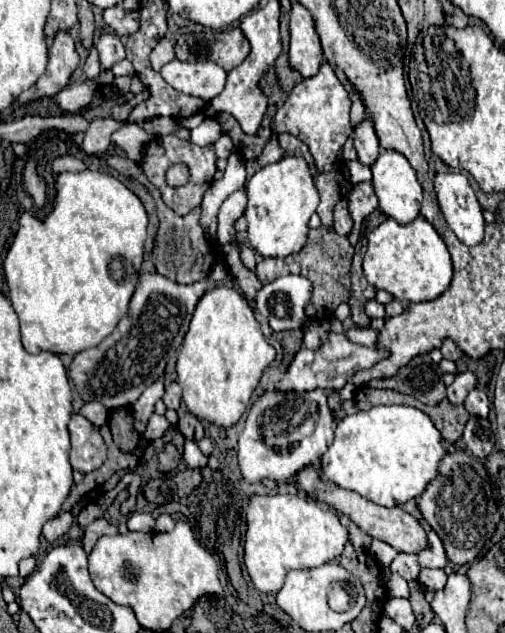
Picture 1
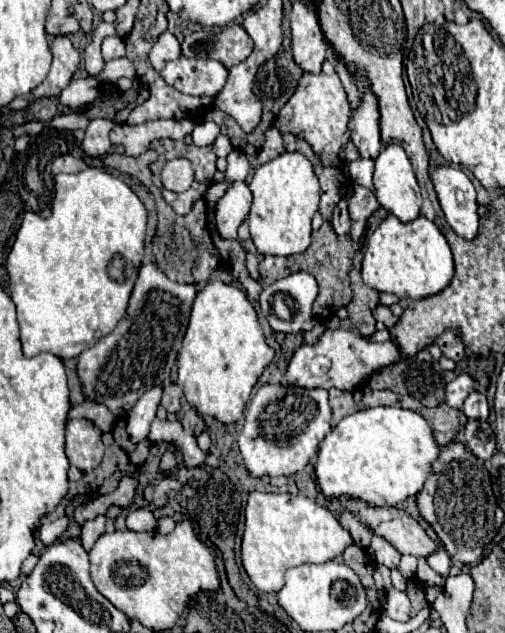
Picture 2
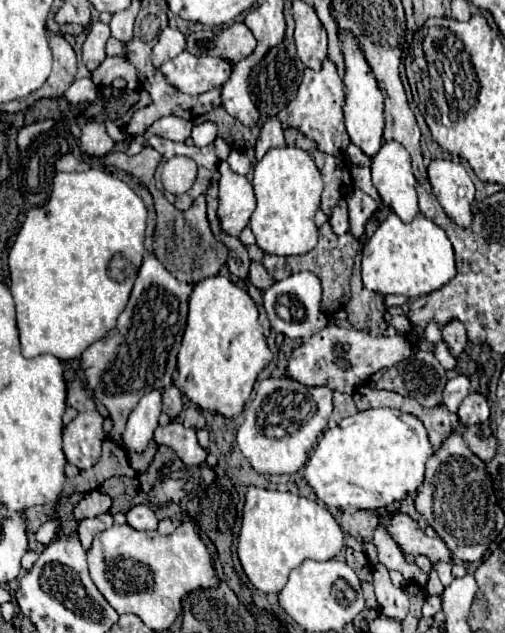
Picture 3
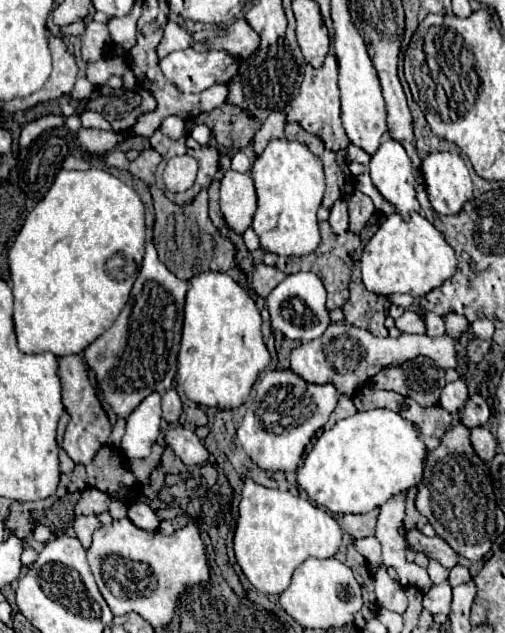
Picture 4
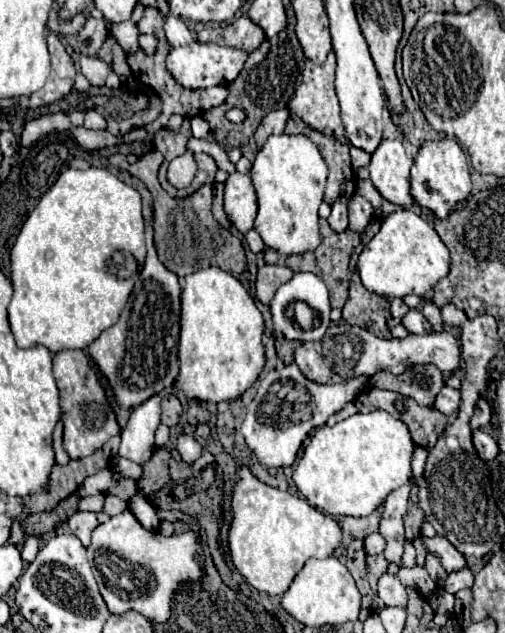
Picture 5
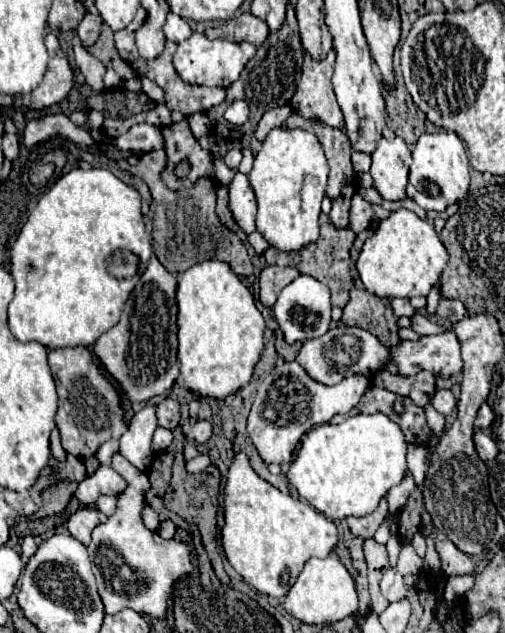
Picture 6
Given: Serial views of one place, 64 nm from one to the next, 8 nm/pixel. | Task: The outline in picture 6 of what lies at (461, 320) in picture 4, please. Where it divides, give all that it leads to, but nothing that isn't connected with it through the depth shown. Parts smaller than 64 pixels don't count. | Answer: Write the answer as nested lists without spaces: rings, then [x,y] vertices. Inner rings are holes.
[[[442,298],[440,304],[438,304],[436,316],[446,318],[446,320],[450,320],[452,324],[456,324],[456,322],[464,320],[464,318],[468,316],[468,312],[466,312],[466,308],[464,308],[464,304],[462,304],[460,300],[448,300],[448,298]]]

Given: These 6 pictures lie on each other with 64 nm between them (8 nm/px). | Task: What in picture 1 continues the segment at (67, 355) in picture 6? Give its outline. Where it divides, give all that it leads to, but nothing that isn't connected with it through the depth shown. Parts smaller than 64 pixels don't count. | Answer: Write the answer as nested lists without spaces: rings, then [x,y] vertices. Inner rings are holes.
[[[74,414],[68,424],[72,450],[70,450],[70,464],[74,470],[88,474],[102,466],[106,460],[106,444],[98,432],[98,428],[84,416]]]

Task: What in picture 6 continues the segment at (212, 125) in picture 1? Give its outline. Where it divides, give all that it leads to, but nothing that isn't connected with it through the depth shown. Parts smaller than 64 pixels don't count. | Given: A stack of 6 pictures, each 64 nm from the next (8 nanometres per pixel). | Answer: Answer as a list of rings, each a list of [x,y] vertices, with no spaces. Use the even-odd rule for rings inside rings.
[[[196,112],[196,114],[192,114],[192,116],[188,118],[188,122],[190,122],[192,134],[194,134],[196,138],[202,138],[202,136],[206,136],[206,134],[210,132],[210,128],[212,128],[210,120],[208,120],[208,118],[206,118],[206,114],[202,114],[202,112]]]

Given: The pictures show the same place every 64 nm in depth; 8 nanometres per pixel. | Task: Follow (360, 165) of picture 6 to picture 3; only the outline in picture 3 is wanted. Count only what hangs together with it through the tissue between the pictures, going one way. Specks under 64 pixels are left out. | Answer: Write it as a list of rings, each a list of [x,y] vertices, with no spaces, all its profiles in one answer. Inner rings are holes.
[[[354,144],[348,146],[348,150],[346,150],[346,160],[348,160],[350,164],[370,164],[370,160],[364,156],[364,152],[362,152],[358,146],[354,146]]]

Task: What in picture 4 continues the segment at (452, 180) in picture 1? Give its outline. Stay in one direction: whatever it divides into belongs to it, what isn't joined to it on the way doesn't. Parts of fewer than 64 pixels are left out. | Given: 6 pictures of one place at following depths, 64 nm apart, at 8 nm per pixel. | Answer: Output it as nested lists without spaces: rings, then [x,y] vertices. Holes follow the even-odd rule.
[[[432,152],[422,162],[428,198],[438,214],[460,214],[472,198],[472,178],[456,152]]]

